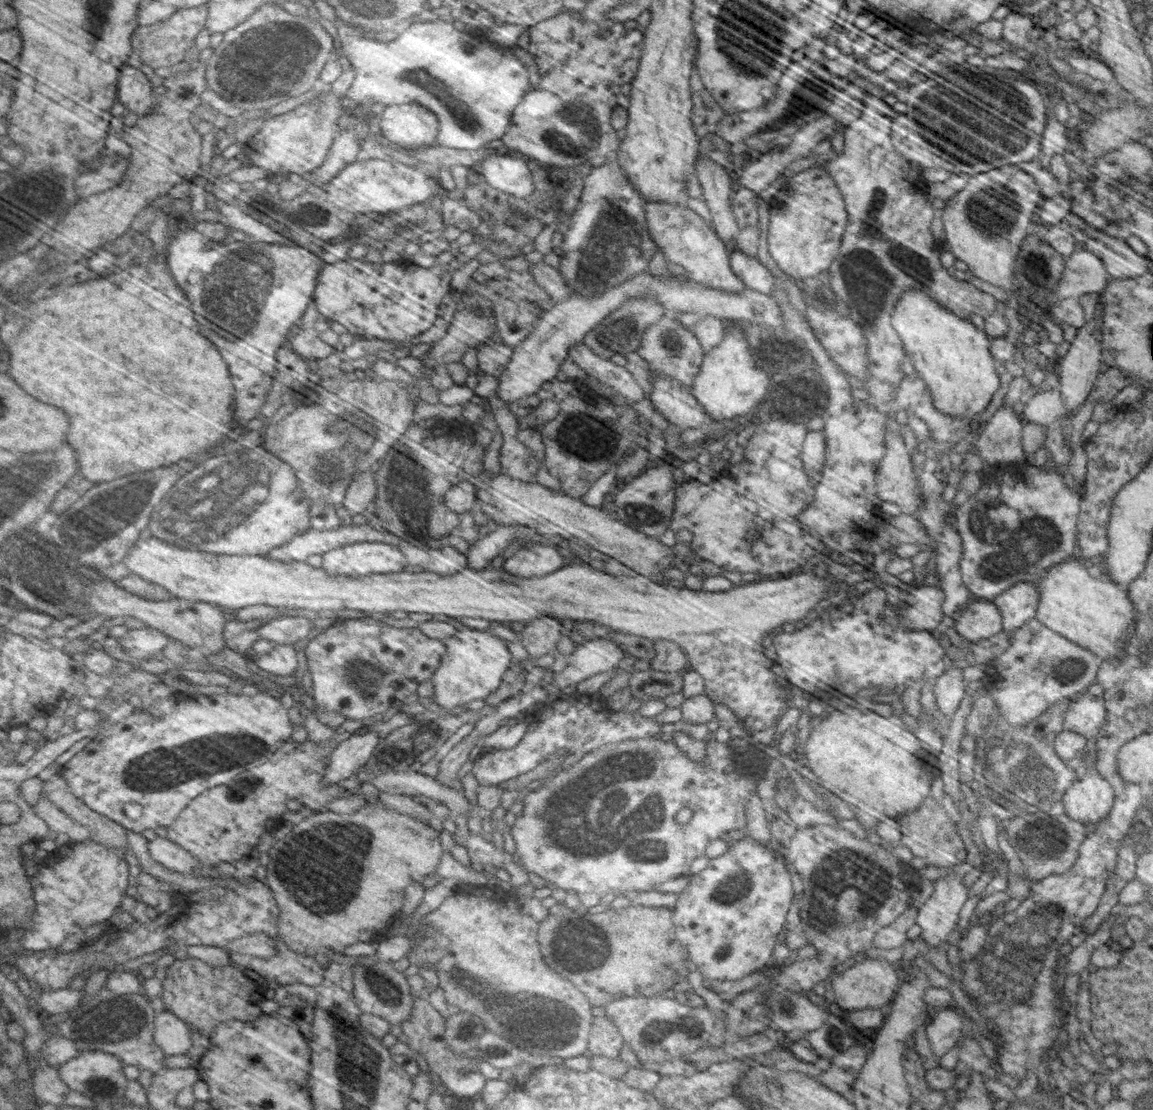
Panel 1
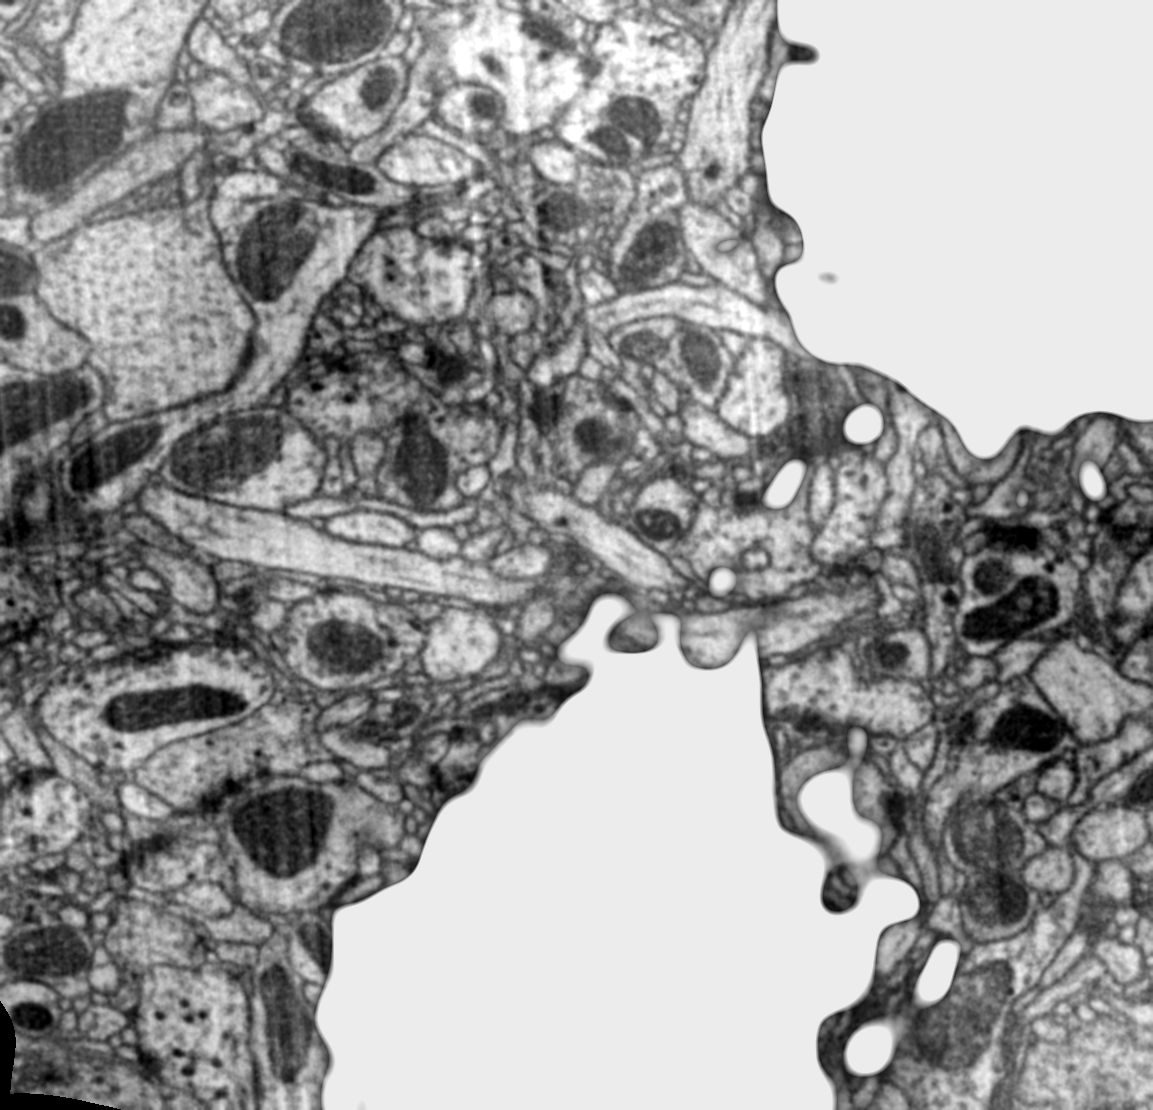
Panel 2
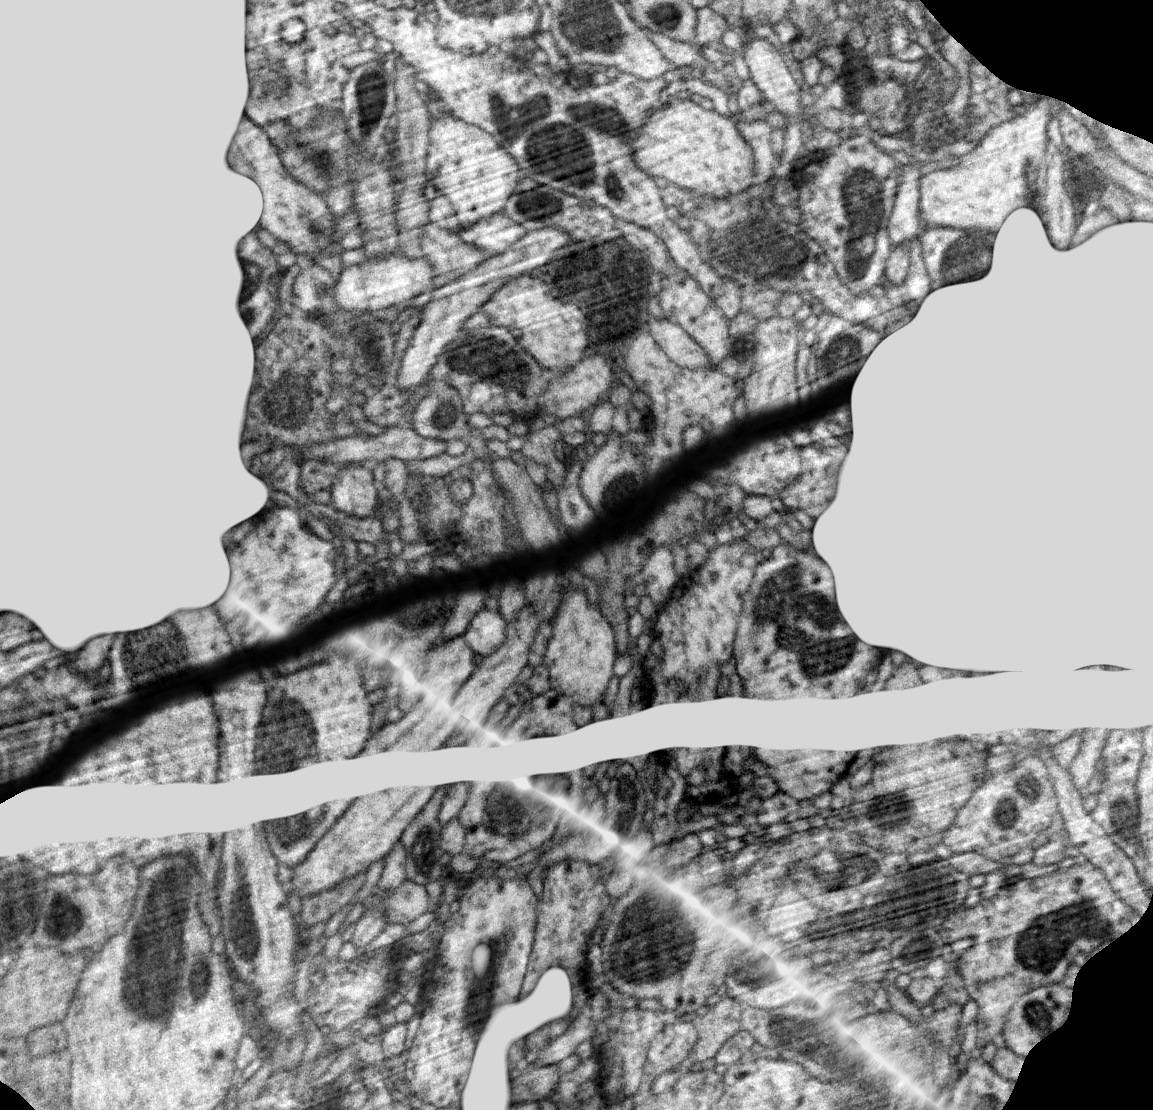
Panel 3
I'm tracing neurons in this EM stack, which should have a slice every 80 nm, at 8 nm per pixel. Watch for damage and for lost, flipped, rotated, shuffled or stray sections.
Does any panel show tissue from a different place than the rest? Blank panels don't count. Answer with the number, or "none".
none

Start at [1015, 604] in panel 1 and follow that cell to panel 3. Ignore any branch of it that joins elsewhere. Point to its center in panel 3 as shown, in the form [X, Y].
[904, 227]

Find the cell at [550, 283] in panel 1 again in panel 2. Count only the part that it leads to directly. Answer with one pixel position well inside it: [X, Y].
[596, 288]

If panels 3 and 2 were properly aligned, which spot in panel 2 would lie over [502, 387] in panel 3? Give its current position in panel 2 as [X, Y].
[687, 382]

